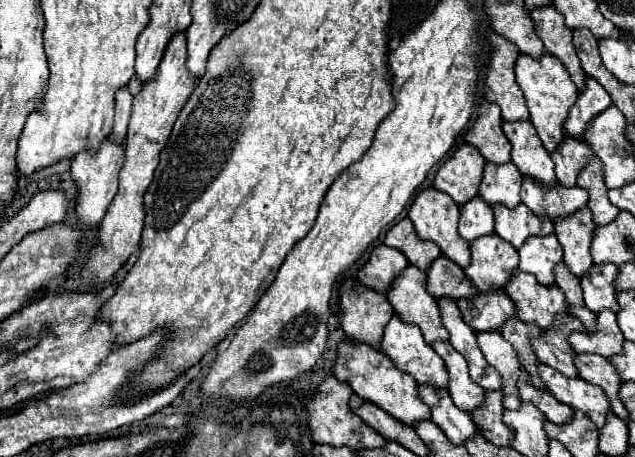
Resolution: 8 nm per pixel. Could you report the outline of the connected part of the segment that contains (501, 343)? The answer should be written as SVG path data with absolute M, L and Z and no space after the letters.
M480 331L476 333L476 339L486 361L498 371L502 379L502 393L504 393L502 405L506 409L520 407L520 397L516 387L520 375L520 363L514 347L498 331Z

